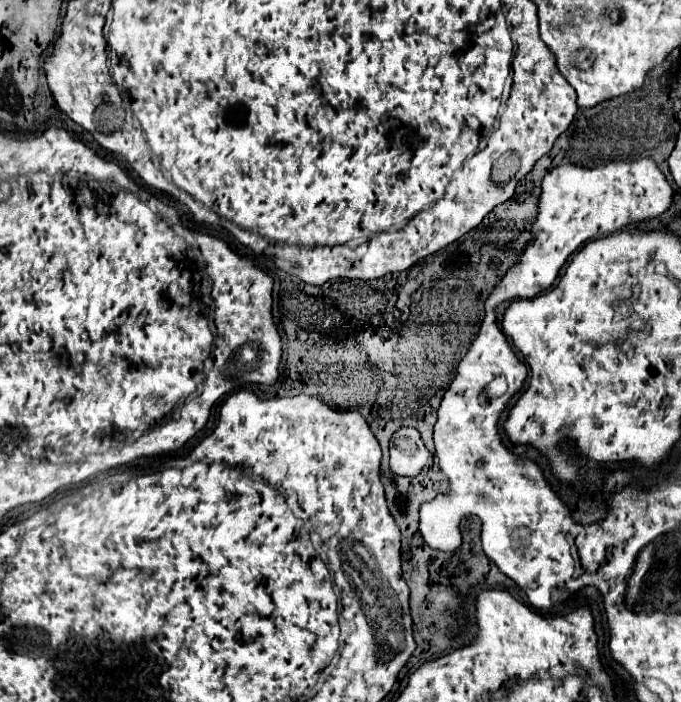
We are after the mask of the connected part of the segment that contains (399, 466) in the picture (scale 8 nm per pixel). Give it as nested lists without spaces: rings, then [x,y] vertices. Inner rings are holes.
[[[402,427],[394,433],[390,445],[390,469],[396,475],[416,475],[428,457],[430,453],[414,427]]]

